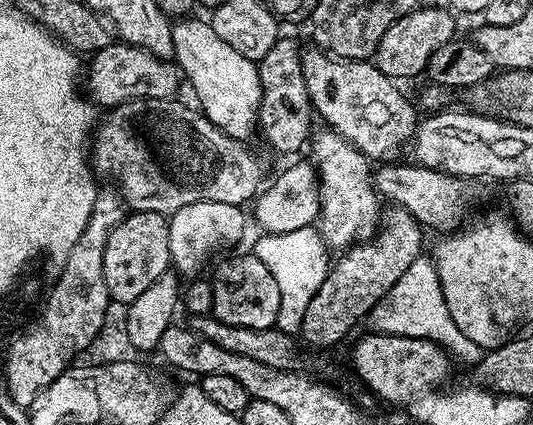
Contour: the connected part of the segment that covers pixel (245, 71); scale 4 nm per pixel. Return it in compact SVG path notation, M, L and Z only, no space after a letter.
M196 16L177 21L172 27L172 39L175 65L186 82L192 85L197 98L195 101L202 113L223 134L248 140L252 129L257 129L260 113L260 71L257 63L242 56L242 52L234 52L234 48L214 32L211 21L199 22Z

